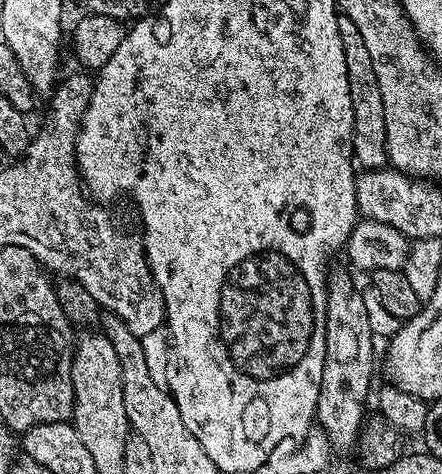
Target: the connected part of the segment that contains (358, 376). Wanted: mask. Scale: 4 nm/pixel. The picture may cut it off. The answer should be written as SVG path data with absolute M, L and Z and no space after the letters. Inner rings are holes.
M356 283L349 287L349 292L325 290L325 361L315 418L333 446L356 445L366 415L365 399L369 396L369 379L373 376L373 364L369 359L373 356L375 337L367 322L367 312L363 310L361 293Z

